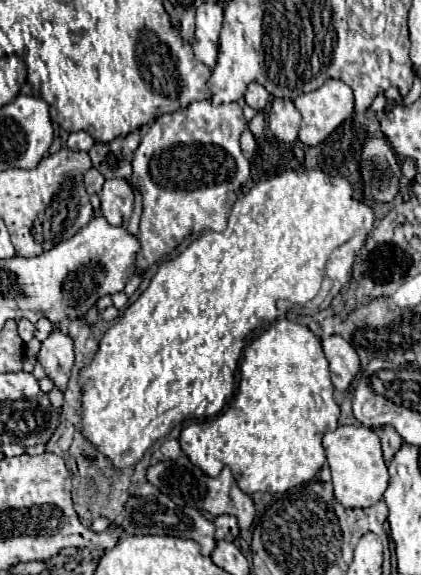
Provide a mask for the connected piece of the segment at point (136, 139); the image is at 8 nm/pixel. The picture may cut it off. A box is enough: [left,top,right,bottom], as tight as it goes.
[89,130,141,180]

